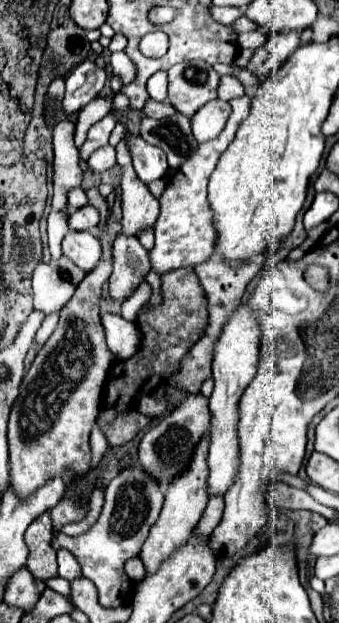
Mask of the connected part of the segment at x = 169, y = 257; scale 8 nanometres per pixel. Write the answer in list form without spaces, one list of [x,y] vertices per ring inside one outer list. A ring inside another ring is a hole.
[[[245,92],[243,96],[229,100],[229,104],[231,104],[233,112],[231,112],[223,132],[217,138],[213,138],[205,144],[199,144],[197,154],[193,154],[193,158],[189,158],[189,162],[185,162],[185,166],[181,166],[181,170],[177,170],[171,176],[165,192],[159,198],[160,214],[155,222],[155,246],[149,252],[151,268],[157,274],[169,272],[169,264],[171,264],[171,270],[183,268],[183,266],[195,266],[195,264],[209,260],[213,254],[215,234],[213,234],[213,226],[211,226],[211,210],[207,204],[207,182],[209,182],[211,172],[217,166],[219,156],[233,142],[239,122],[243,122],[243,118],[247,118],[249,108],[251,108],[251,94]],[[161,264],[163,264],[163,270],[161,270]],[[165,264],[167,264],[167,268],[165,268]]]

